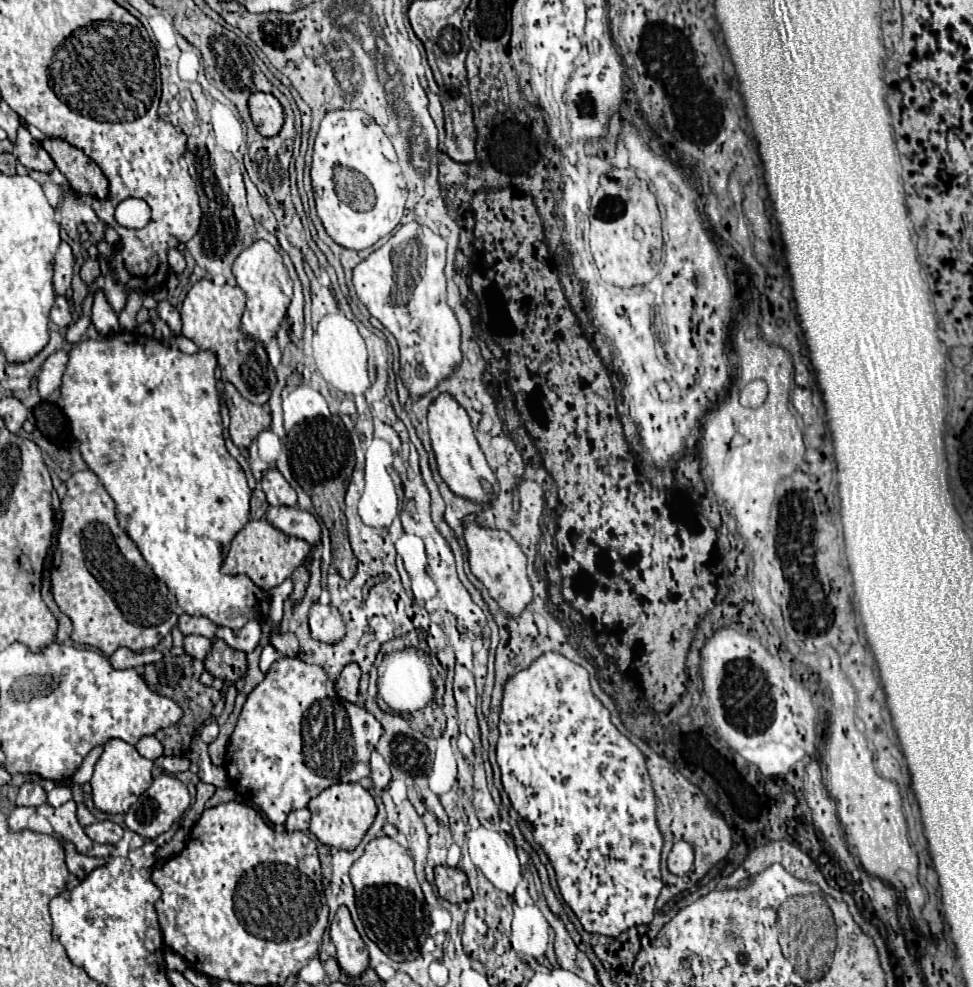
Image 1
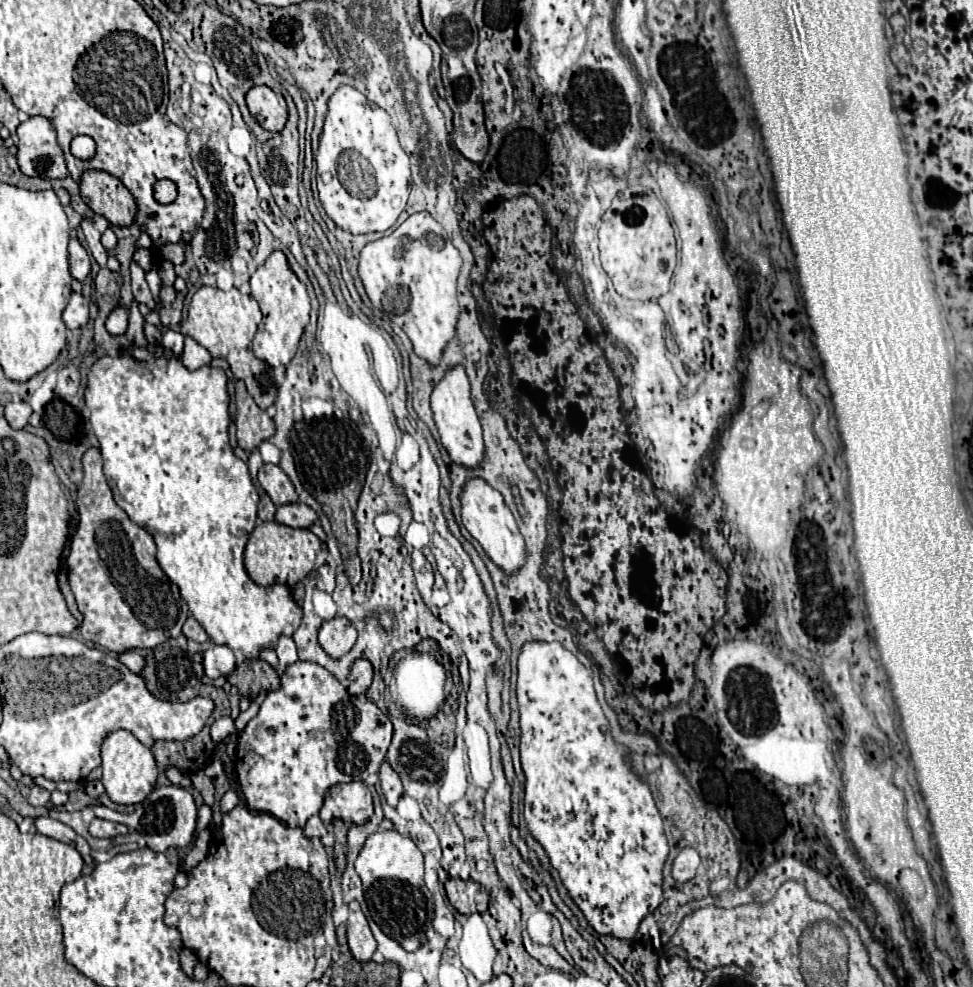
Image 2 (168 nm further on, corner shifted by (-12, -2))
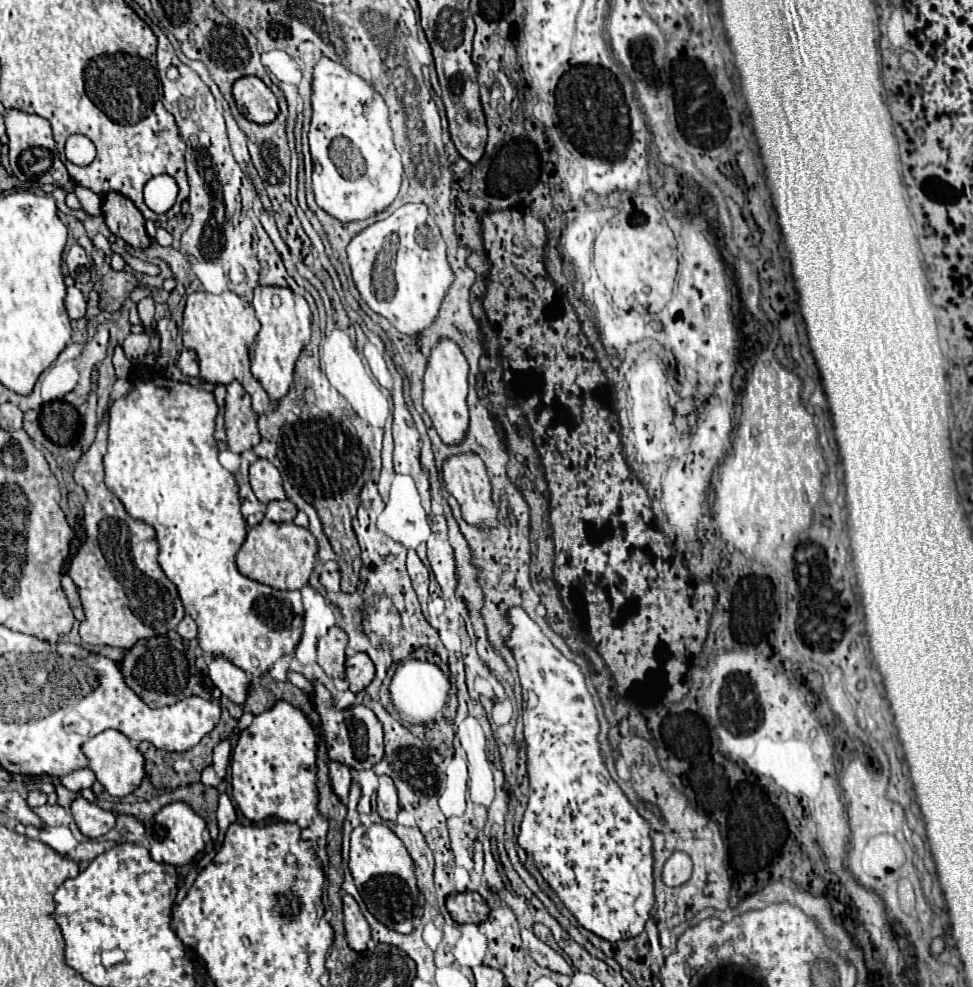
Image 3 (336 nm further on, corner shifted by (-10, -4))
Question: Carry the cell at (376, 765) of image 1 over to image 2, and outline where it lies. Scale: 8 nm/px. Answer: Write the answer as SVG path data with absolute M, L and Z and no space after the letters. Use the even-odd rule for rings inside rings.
M382 762L382 766L380 766L380 786L386 796L386 802L392 808L396 808L396 804L402 796L402 782L400 782L400 776L392 770L392 766L388 762Z

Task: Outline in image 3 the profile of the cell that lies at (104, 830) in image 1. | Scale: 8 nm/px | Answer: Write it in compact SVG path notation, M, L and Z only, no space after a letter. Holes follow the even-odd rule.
M78 796L70 808L80 832L92 840L108 834L116 826L116 816L112 812L106 812L96 804L90 804L82 796Z

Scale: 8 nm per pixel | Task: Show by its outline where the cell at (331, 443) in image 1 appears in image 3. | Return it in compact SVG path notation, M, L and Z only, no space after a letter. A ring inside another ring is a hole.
M326 412L326 416L318 416L318 420L316 416L310 416L306 420L298 420L292 426L296 428L282 430L278 438L278 456L284 464L286 474L290 476L292 486L296 486L302 498L316 508L324 532L336 552L342 574L342 590L352 594L358 582L358 574L354 572L352 564L360 556L360 546L352 528L355 515L353 510L357 510L360 490L370 478L370 454L366 446L360 446L360 440L350 424L346 424L346 420L342 420L340 416L332 416Z

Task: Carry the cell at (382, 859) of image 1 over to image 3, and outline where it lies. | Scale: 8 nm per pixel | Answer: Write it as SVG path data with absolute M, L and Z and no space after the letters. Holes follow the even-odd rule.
M374 824L370 828L354 828L350 846L350 872L366 908L378 922L400 934L410 934L414 930L418 910L424 906L424 896L418 890L414 862L404 842L388 826Z

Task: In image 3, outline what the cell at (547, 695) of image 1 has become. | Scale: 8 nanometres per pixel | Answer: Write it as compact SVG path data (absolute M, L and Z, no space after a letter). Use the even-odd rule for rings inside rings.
M512 608L508 616L514 628L506 644L516 656L522 684L522 720L530 778L530 798L520 824L518 844L532 854L544 880L548 880L552 890L576 916L580 926L608 942L634 938L644 930L654 906L654 856L650 824L638 814L606 770L598 744L600 726L580 666L564 658L522 608Z

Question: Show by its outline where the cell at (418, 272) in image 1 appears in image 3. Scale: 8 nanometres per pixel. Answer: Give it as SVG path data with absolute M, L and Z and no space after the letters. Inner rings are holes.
M404 204L390 218L372 224L364 232L352 238L348 244L348 262L352 268L354 284L362 300L380 316L390 320L402 334L420 338L420 334L430 328L438 316L440 304L454 282L454 272L446 258L446 244L440 236L440 230L434 218L428 214L426 204Z

